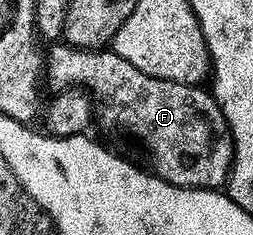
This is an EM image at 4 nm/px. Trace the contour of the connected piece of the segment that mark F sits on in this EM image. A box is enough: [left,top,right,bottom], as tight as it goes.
[45,42,235,192]

